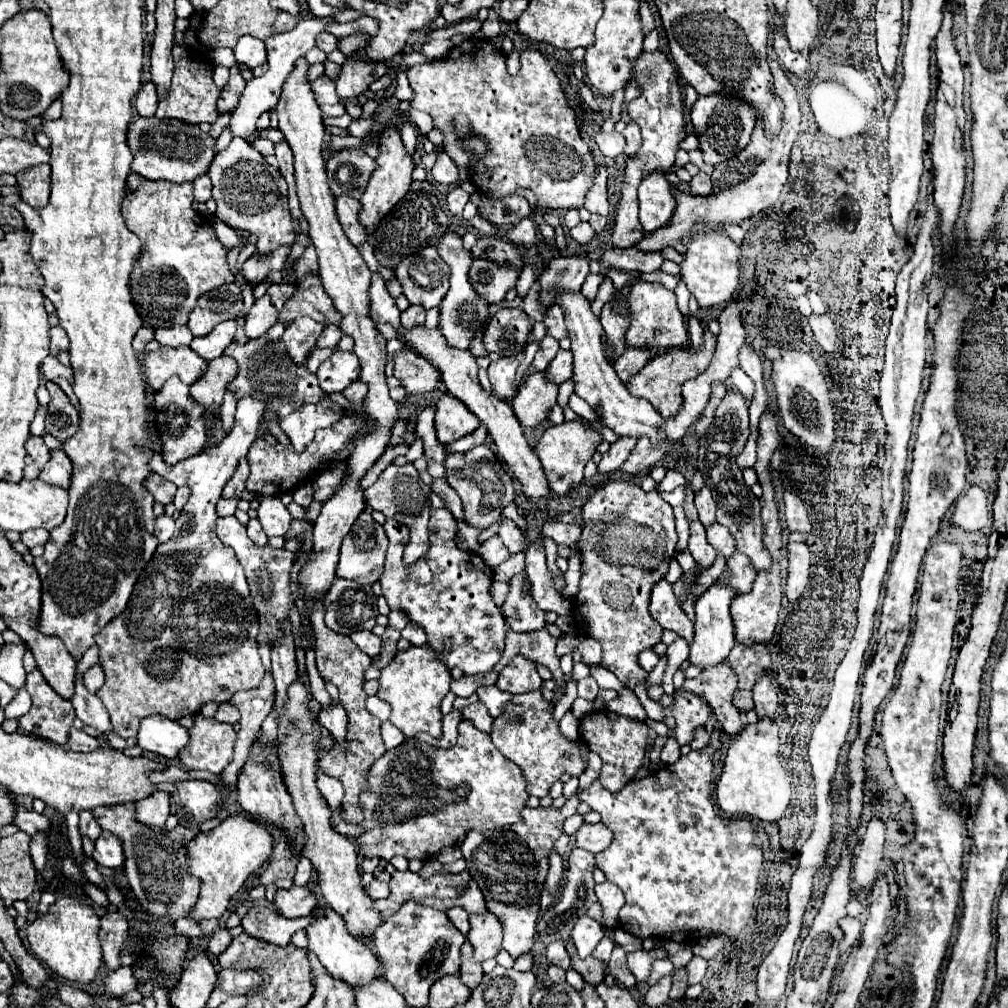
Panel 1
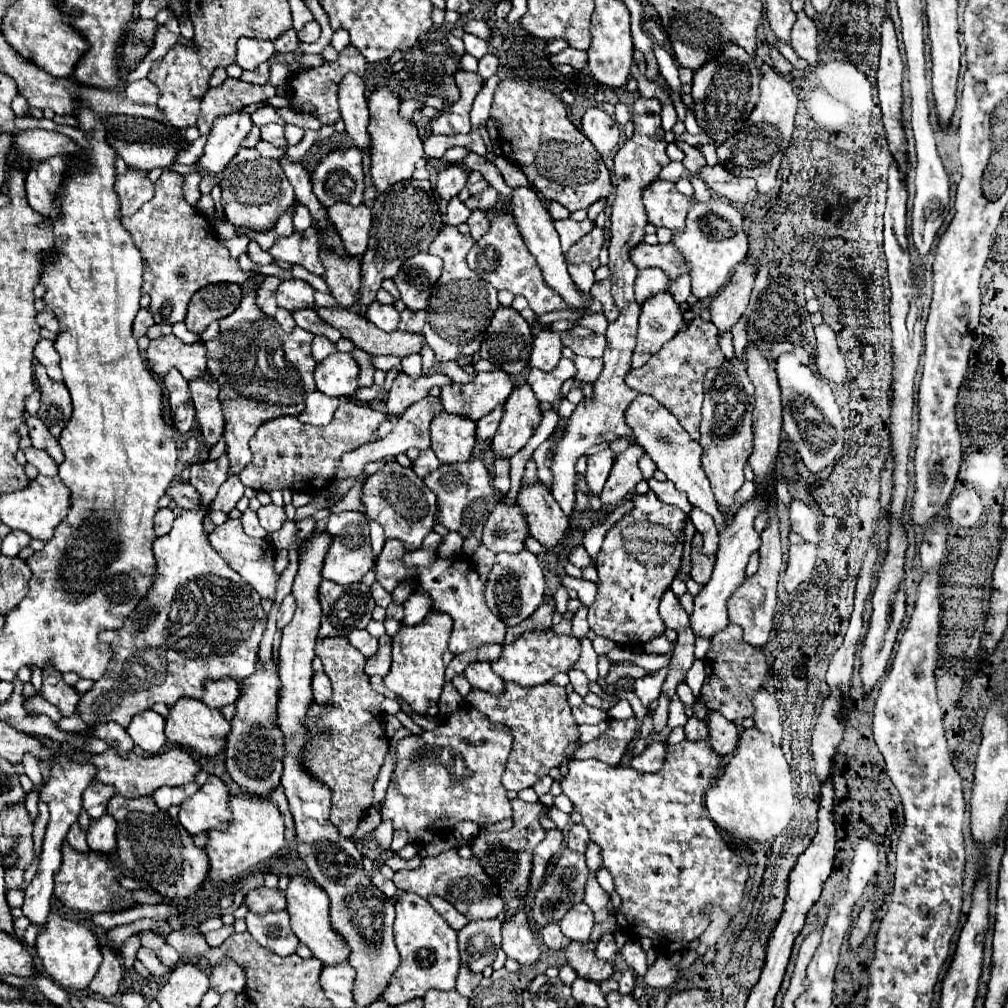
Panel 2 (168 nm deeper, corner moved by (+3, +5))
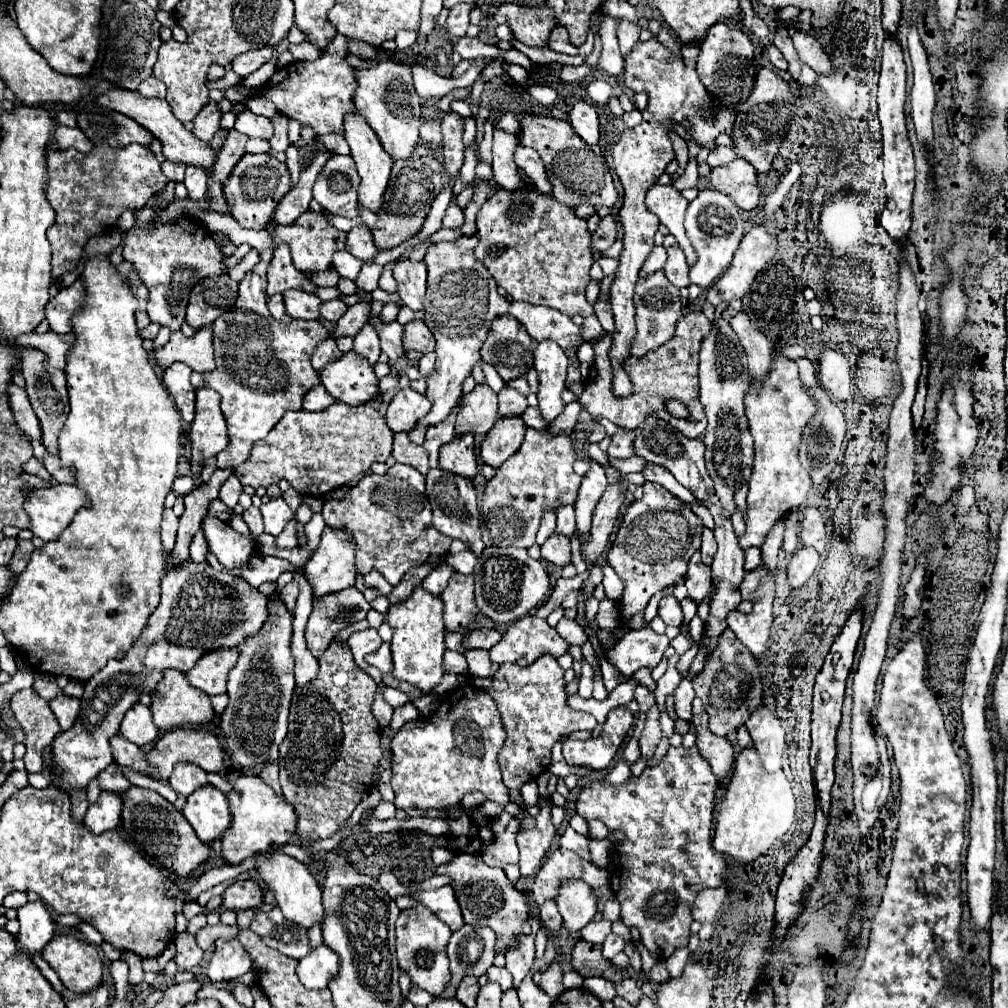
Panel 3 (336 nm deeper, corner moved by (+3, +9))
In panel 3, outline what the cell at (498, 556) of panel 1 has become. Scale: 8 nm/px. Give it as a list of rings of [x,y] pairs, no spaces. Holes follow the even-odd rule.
[[[527,428],[521,448],[485,484],[481,502],[481,516],[485,518],[481,524],[483,542],[487,546],[531,548],[545,506],[557,508],[575,502],[581,486],[581,476],[573,472],[575,458],[577,454],[569,436],[551,436],[547,430]]]

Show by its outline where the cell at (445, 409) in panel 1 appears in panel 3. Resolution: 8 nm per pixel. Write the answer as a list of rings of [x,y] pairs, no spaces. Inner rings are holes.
[[[467,432],[467,436],[455,436],[451,442],[443,444],[439,450],[439,468],[465,478],[475,478],[477,460],[471,432]]]

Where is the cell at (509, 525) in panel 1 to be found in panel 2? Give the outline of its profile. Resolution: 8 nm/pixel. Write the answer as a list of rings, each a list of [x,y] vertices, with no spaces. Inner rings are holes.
[[[529,550],[519,554],[497,554],[495,564],[485,582],[485,602],[489,610],[505,622],[505,626],[517,626],[529,618],[541,604],[545,594],[543,570],[537,562],[537,556]]]

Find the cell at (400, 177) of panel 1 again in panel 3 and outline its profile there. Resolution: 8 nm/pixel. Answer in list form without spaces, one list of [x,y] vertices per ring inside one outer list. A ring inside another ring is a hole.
[[[391,58],[375,60],[367,70],[357,70],[357,90],[353,94],[355,106],[367,118],[369,126],[379,136],[385,152],[393,160],[409,160],[419,142],[419,126],[421,126],[421,98],[417,96],[411,80],[411,70],[405,62],[397,62]]]

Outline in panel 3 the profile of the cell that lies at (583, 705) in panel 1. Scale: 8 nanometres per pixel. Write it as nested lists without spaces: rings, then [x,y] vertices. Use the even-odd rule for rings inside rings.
[[[583,662],[583,672],[581,672],[581,684],[579,684],[579,696],[581,698],[591,698],[593,694],[593,670],[587,662]]]

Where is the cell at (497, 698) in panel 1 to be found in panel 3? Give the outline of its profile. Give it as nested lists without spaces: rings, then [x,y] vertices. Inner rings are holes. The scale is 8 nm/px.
[[[467,650],[465,652],[467,664],[469,664],[469,674],[475,678],[489,678],[497,672],[497,664],[489,660],[487,650]]]

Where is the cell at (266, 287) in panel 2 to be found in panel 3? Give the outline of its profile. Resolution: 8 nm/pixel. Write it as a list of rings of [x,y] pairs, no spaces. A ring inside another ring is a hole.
[[[285,244],[273,252],[273,260],[269,264],[267,278],[269,278],[267,296],[273,296],[277,292],[285,292],[289,288],[301,288],[307,292],[315,292],[315,288],[317,288],[305,274],[295,270],[295,266],[291,262],[291,254]]]

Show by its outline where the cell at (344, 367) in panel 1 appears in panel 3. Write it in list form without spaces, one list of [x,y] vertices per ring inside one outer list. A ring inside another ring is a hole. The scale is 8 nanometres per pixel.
[[[347,352],[323,368],[321,384],[339,402],[357,406],[377,398],[377,376],[357,352]]]

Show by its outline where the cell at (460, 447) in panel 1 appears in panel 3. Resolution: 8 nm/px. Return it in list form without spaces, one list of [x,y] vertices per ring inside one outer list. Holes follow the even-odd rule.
[[[505,386],[505,388],[499,392],[499,410],[497,410],[497,418],[523,414],[525,408],[527,408],[527,400],[525,400],[525,396],[521,396],[517,390]]]

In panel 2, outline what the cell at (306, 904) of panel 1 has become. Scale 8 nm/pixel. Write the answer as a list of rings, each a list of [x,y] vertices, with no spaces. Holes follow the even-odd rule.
[[[265,886],[253,888],[245,894],[245,906],[249,908],[249,912],[257,912],[257,914],[265,914],[265,912],[279,912],[285,908],[285,896],[281,890],[271,890]]]

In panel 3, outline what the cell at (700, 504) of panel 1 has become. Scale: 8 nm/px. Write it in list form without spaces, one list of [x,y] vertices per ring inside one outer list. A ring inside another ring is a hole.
[[[705,528],[705,530],[703,530],[703,544],[701,544],[701,560],[703,560],[705,564],[711,564],[713,556],[715,556],[715,548],[717,548],[717,544],[715,544],[715,534],[713,534],[713,530]]]

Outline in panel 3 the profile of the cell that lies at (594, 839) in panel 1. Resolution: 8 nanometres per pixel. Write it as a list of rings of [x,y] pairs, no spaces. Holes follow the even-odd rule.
[[[567,826],[567,830],[563,832],[561,846],[567,848],[567,850],[577,852],[581,858],[589,860],[589,838],[583,836],[583,834],[579,834],[579,832],[575,832],[571,826]]]

